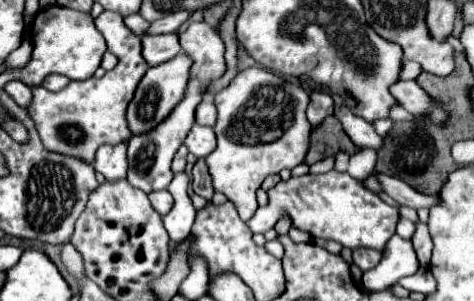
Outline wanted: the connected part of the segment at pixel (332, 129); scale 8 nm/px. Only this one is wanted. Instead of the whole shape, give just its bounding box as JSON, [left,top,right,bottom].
[306,115,354,165]

